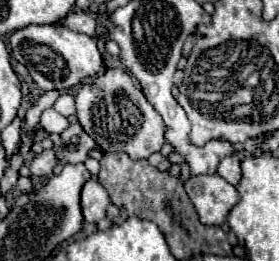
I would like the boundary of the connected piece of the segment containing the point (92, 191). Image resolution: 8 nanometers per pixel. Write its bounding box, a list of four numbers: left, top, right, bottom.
[82,180,110,222]

